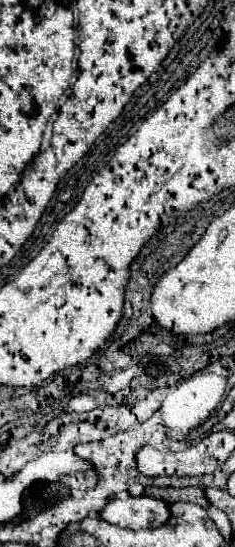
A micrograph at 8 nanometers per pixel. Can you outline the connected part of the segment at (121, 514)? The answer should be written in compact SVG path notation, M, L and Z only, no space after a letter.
M122 494L110 498L98 516L108 524L140 530L162 524L168 518L168 506L166 502L144 494L142 496Z

